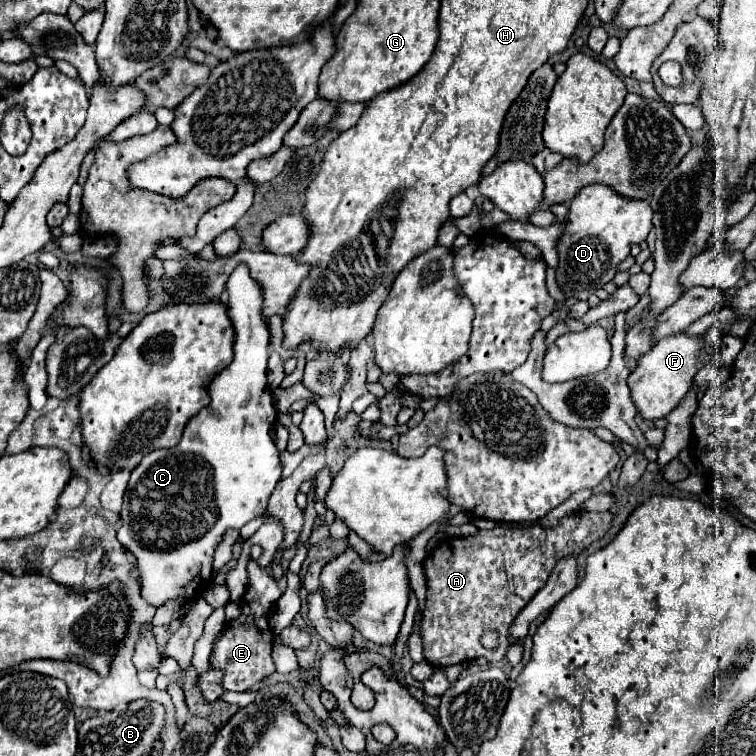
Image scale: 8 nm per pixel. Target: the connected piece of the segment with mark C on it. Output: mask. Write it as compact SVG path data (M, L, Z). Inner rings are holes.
M239 264L227 280L229 292L229 316L235 328L235 358L221 370L209 384L211 404L203 408L183 430L177 446L153 450L131 472L123 508L121 528L117 532L119 542L131 550L137 558L137 570L141 576L143 598L161 606L169 598L195 600L211 582L211 564L215 546L221 542L227 528L241 528L255 516L261 516L267 508L269 496L281 478L279 450L273 444L271 428L277 420L277 408L273 394L267 386L267 360L269 360L269 328L263 316L263 290L251 278L247 264Z

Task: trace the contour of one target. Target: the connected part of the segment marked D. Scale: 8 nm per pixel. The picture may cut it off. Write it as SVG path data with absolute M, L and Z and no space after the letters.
M591 184L569 202L569 226L559 240L557 284L565 298L587 300L615 276L615 266L629 256L631 244L639 244L653 228L653 210L647 200L629 200L607 184Z

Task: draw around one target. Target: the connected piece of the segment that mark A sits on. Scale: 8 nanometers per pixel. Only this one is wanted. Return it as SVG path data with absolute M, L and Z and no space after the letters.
M579 510L561 520L561 524L553 530L543 530L541 526L529 528L495 528L495 530L479 530L467 538L443 540L431 556L425 560L425 578L427 578L427 606L425 618L421 626L423 634L423 654L425 660L435 668L445 668L451 664L469 662L473 658L487 658L489 662L505 658L507 648L489 650L481 644L481 636L489 630L499 634L499 646L507 642L507 628L517 616L517 612L545 586L549 574L561 558L573 556L585 550L591 542L605 536L611 528L613 514L611 512L585 512Z

